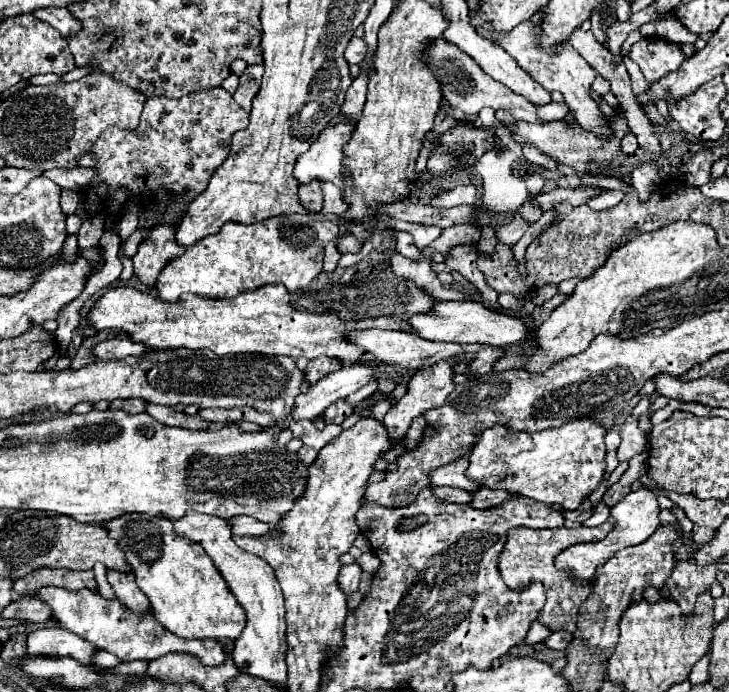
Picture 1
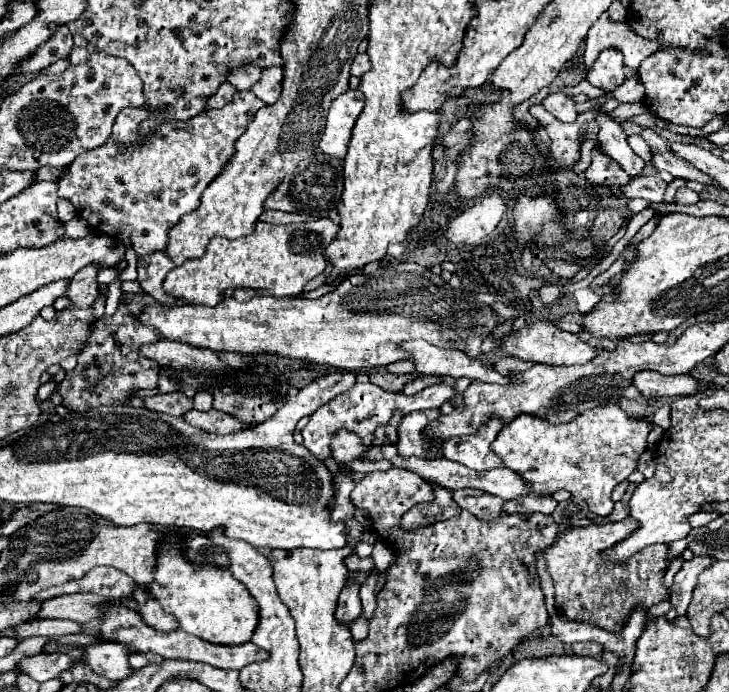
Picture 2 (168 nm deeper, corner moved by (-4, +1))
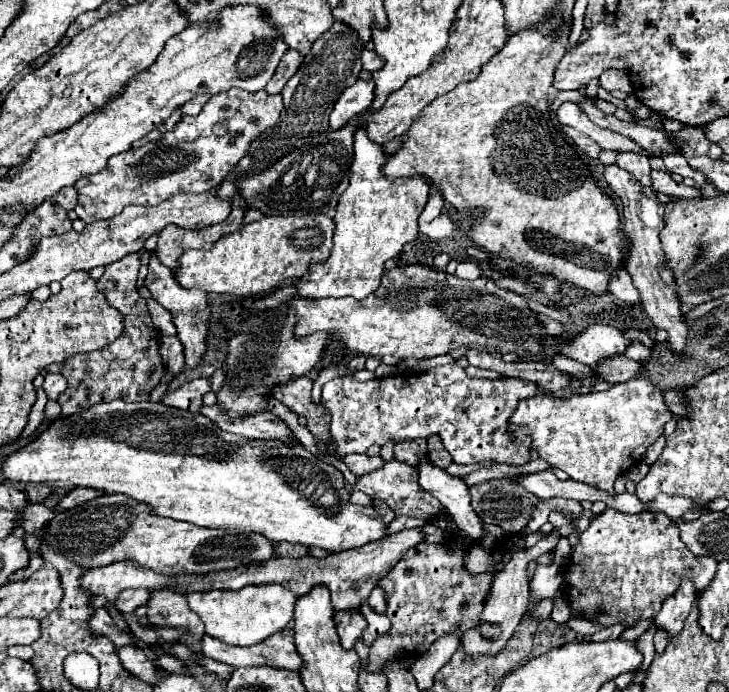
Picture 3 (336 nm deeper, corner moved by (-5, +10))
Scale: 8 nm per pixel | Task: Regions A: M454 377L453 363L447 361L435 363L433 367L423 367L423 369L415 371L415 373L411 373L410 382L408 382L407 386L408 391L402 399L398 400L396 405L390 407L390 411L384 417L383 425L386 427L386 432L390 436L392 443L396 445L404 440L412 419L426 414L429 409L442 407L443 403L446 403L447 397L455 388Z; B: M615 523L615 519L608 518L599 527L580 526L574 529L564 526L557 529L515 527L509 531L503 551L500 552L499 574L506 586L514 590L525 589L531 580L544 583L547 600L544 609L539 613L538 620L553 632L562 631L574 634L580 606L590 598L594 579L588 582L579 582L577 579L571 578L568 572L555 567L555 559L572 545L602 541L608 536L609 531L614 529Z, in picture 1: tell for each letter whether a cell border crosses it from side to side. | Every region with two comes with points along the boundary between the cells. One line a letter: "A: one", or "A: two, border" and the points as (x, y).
A: one
B: one

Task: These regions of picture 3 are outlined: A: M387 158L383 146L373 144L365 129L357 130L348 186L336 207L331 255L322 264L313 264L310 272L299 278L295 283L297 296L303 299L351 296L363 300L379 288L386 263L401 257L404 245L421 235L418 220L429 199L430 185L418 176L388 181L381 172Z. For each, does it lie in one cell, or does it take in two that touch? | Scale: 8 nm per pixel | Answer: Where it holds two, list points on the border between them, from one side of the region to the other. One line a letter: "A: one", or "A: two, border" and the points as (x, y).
A: one

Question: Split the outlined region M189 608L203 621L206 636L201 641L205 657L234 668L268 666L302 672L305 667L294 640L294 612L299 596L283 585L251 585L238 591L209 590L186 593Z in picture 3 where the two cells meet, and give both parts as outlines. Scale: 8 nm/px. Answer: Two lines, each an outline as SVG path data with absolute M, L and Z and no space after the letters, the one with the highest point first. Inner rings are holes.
M251 585L238 591L209 590L186 593L189 608L203 621L206 636L233 646L256 645L278 631L283 631L294 620L295 604L299 596L283 585Z
M293 624L286 627L286 629L283 629L283 631L278 631L267 638L267 640L261 641L256 645L233 646L228 643L223 643L223 641L204 636L201 641L201 648L205 657L210 657L215 661L226 663L234 668L268 666L268 668L302 672L302 668L305 667L303 658L299 655L295 645Z

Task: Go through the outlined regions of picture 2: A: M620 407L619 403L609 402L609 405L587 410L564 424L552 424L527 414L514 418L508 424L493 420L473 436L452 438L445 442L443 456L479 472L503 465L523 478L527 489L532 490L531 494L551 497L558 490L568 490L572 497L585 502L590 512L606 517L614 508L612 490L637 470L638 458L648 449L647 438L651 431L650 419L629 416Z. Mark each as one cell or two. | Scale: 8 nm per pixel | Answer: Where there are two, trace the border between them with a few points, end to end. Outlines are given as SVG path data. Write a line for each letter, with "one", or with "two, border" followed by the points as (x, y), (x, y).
A: two, border (504, 424), (489, 446), (500, 458), (502, 464)

